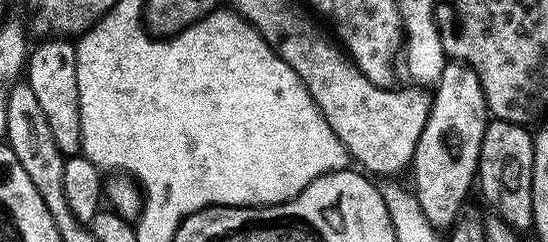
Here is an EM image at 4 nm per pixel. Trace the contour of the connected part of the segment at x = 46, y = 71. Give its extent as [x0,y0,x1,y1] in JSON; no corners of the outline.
[26,39,82,158]

